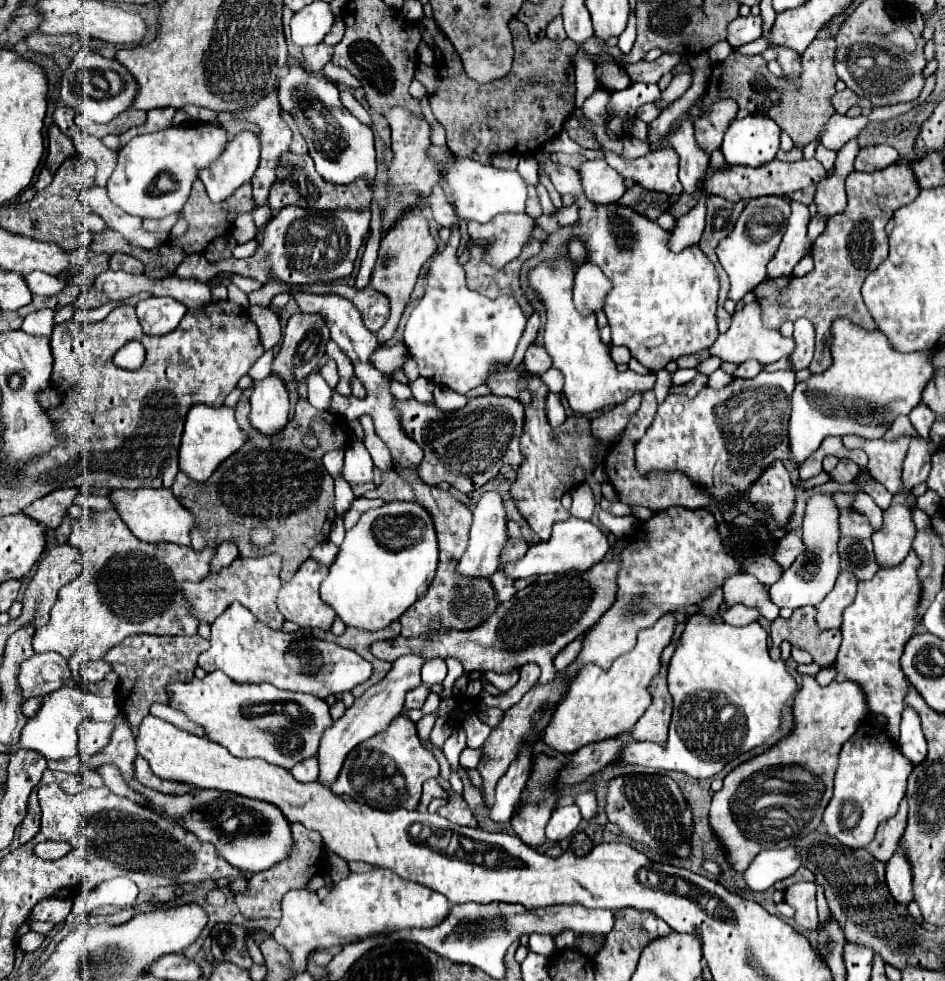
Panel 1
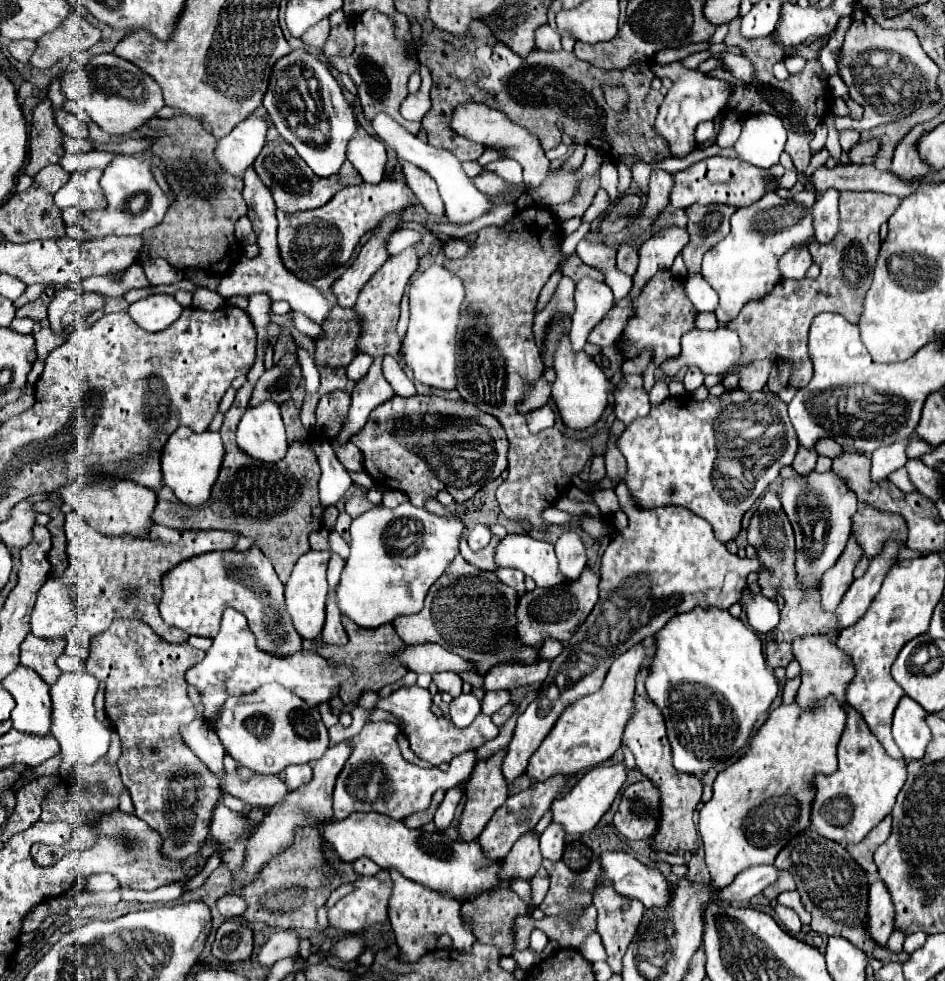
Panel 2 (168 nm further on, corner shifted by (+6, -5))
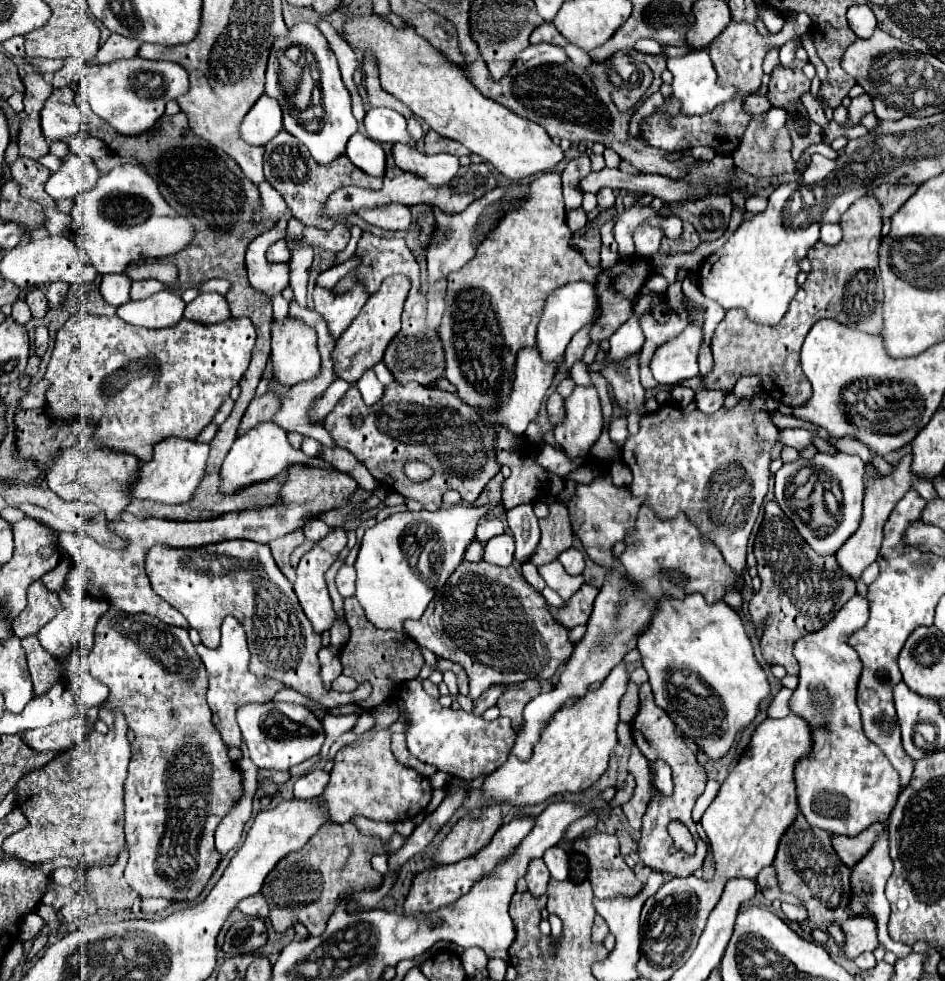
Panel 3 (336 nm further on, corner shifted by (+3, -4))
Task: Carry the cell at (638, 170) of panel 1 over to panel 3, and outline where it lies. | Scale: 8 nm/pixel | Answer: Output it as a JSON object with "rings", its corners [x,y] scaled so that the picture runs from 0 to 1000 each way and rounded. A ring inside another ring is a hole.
{"rings":[[[678,229],[676,233],[672,233],[670,238],[670,246],[672,246],[672,256],[674,260],[689,260],[697,256],[697,248],[699,248],[702,235],[693,233],[691,229]]]}

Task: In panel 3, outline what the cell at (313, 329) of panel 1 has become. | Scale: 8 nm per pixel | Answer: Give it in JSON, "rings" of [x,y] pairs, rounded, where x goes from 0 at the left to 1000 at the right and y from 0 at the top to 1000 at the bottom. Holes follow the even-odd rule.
{"rings":[[[280,399],[278,403],[270,405],[266,409],[266,413],[261,415],[255,433],[253,433],[253,443],[257,443],[259,439],[263,439],[266,435],[270,435],[274,429],[285,429],[289,427],[289,423],[295,419],[295,403],[289,399]]]}

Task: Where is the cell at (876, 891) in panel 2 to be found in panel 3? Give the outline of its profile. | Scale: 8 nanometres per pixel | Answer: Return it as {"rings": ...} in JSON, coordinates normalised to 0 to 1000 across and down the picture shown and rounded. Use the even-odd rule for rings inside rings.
{"rings":[[[903,933],[890,945],[896,955],[894,971],[898,976],[907,976],[915,969],[926,969],[930,965],[928,939],[922,933]]]}

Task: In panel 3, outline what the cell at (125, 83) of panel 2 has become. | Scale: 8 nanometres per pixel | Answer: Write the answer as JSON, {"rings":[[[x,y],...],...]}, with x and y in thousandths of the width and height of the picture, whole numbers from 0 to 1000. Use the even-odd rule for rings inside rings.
{"rings":[[[149,58],[126,60],[115,66],[94,68],[84,85],[98,115],[128,138],[156,136],[175,115],[175,105],[200,91],[198,72],[181,62],[156,62]]]}

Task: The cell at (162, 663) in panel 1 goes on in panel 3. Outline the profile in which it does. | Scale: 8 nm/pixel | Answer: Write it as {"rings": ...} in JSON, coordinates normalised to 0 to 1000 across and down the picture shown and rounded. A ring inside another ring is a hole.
{"rings":[[[115,621],[101,639],[101,657],[94,668],[94,680],[96,688],[111,696],[115,700],[115,710],[109,717],[111,723],[128,723],[134,735],[134,741],[141,743],[143,755],[139,757],[139,778],[137,778],[137,790],[132,796],[132,857],[137,861],[137,880],[132,884],[132,898],[141,908],[145,908],[149,914],[175,914],[181,918],[202,918],[206,916],[215,904],[219,902],[221,894],[232,882],[232,870],[225,859],[225,849],[234,835],[244,825],[244,819],[255,810],[255,802],[251,804],[251,798],[255,798],[255,786],[249,786],[249,780],[240,772],[240,759],[234,755],[230,743],[223,737],[223,725],[217,717],[217,704],[219,704],[219,684],[206,664],[206,657],[200,651],[198,641],[181,639],[164,629],[158,627],[134,627],[128,621]]]}

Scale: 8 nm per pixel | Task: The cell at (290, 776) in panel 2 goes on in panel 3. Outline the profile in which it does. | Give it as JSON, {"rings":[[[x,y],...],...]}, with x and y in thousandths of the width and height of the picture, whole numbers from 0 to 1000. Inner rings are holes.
{"rings":[[[331,784],[325,790],[316,792],[312,796],[312,812],[314,814],[331,814],[338,812],[344,806],[344,800],[348,796],[348,788],[342,784]]]}

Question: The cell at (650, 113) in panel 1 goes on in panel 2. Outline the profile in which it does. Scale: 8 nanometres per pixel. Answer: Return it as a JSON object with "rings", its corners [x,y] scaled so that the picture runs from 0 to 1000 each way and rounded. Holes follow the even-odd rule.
{"rings":[[[711,63],[711,65],[690,65],[694,77],[707,77],[711,82],[711,90],[707,92],[696,120],[694,120],[694,135],[709,147],[711,157],[715,161],[724,161],[726,157],[730,157],[737,149],[734,143],[734,133],[741,124],[745,122],[753,122],[758,120],[762,114],[766,114],[772,98],[775,98],[775,88],[768,82],[762,82],[758,77],[745,75],[741,71],[730,71],[720,63]]]}

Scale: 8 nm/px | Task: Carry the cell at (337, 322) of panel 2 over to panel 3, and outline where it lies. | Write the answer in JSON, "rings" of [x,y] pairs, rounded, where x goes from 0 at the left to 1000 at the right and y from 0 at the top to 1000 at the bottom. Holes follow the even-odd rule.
{"rings":[[[308,307],[306,311],[306,323],[310,325],[319,325],[321,329],[329,331],[333,337],[335,337],[335,356],[338,356],[338,362],[340,362],[340,374],[338,374],[338,380],[333,384],[329,384],[329,388],[319,388],[316,392],[310,392],[308,397],[302,397],[297,401],[297,417],[293,419],[293,423],[289,425],[293,433],[297,433],[302,439],[314,439],[314,441],[321,441],[323,445],[331,445],[335,450],[340,450],[342,454],[354,454],[354,450],[350,450],[350,441],[346,441],[346,437],[342,435],[342,431],[338,433],[329,433],[329,429],[325,429],[325,421],[329,421],[329,417],[333,415],[333,409],[342,403],[342,399],[354,388],[354,374],[352,374],[352,356],[354,356],[354,344],[350,344],[350,337],[346,335],[346,329],[342,327],[342,323],[338,323],[338,319],[333,319],[333,315],[316,315],[316,311],[312,307]]]}

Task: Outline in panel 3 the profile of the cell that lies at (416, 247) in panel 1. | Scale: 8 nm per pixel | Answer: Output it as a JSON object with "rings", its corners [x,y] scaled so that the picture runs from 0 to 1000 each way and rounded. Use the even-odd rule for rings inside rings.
{"rings":[[[426,278],[414,280],[414,282],[405,284],[401,297],[397,297],[388,305],[382,319],[367,333],[367,337],[363,337],[363,341],[359,344],[359,348],[354,352],[352,366],[354,366],[357,384],[376,390],[388,376],[393,376],[395,372],[399,372],[405,366],[405,360],[407,360],[410,352],[416,348],[416,344],[424,335],[424,317],[426,317],[429,303],[435,295],[433,291],[435,291],[435,284],[431,280],[426,280]]]}

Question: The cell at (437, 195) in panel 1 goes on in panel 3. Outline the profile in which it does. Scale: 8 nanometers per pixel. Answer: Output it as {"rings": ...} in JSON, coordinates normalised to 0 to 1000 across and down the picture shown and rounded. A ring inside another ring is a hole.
{"rings":[[[416,148],[416,160],[422,172],[452,182],[452,187],[467,191],[473,189],[486,174],[486,162],[481,158],[446,158],[446,154],[431,148]]]}

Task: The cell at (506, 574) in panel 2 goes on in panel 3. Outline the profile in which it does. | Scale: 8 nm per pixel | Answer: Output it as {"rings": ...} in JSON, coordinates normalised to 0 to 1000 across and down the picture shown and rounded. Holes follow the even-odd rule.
{"rings":[[[551,515],[541,521],[537,521],[537,533],[545,547],[545,576],[551,578],[558,574],[562,564],[566,564],[570,551],[572,551],[572,539],[570,529],[564,523],[562,515]]]}

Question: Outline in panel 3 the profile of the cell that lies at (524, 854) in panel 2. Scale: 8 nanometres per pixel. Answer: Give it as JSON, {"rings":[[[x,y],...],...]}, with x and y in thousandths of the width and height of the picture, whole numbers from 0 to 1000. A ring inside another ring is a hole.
{"rings":[[[562,876],[562,878],[560,878],[560,884],[558,884],[558,890],[556,890],[556,896],[558,896],[560,908],[562,908],[564,912],[572,912],[572,910],[579,908],[581,890],[579,890],[579,884],[577,884],[575,876]]]}

